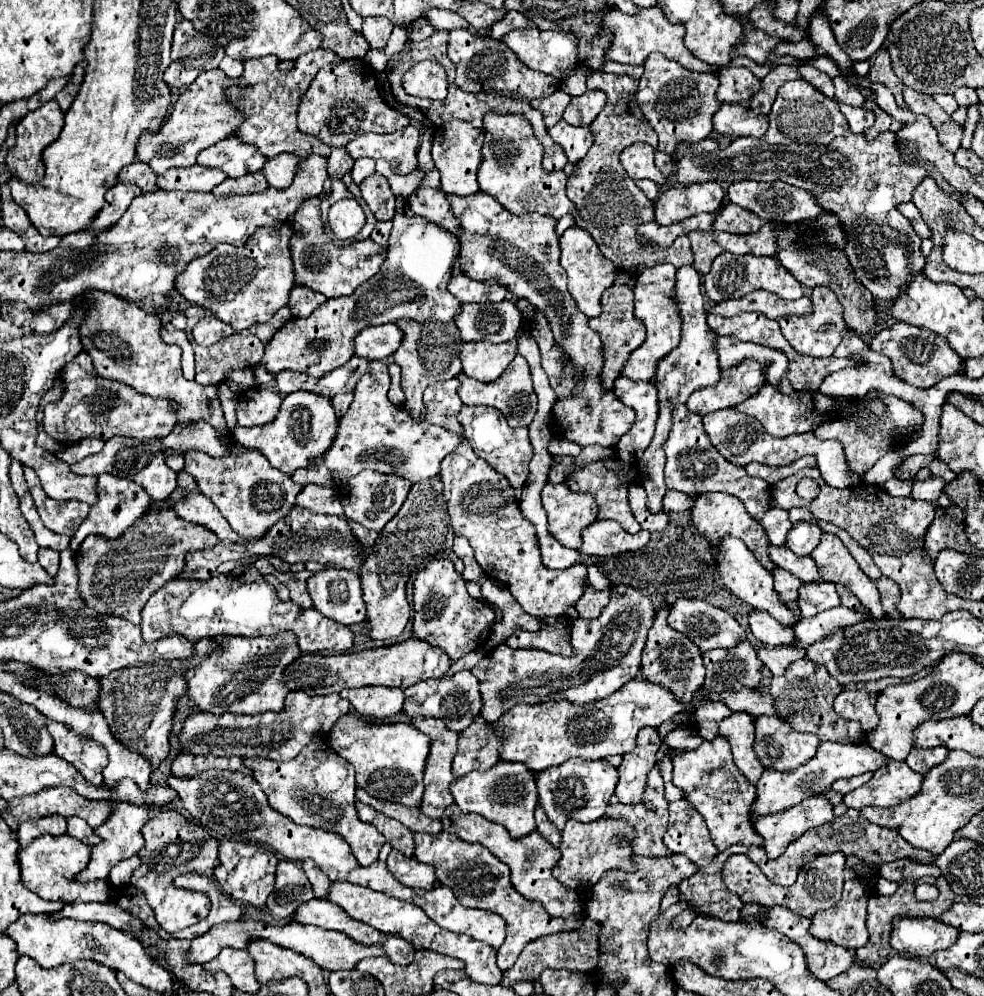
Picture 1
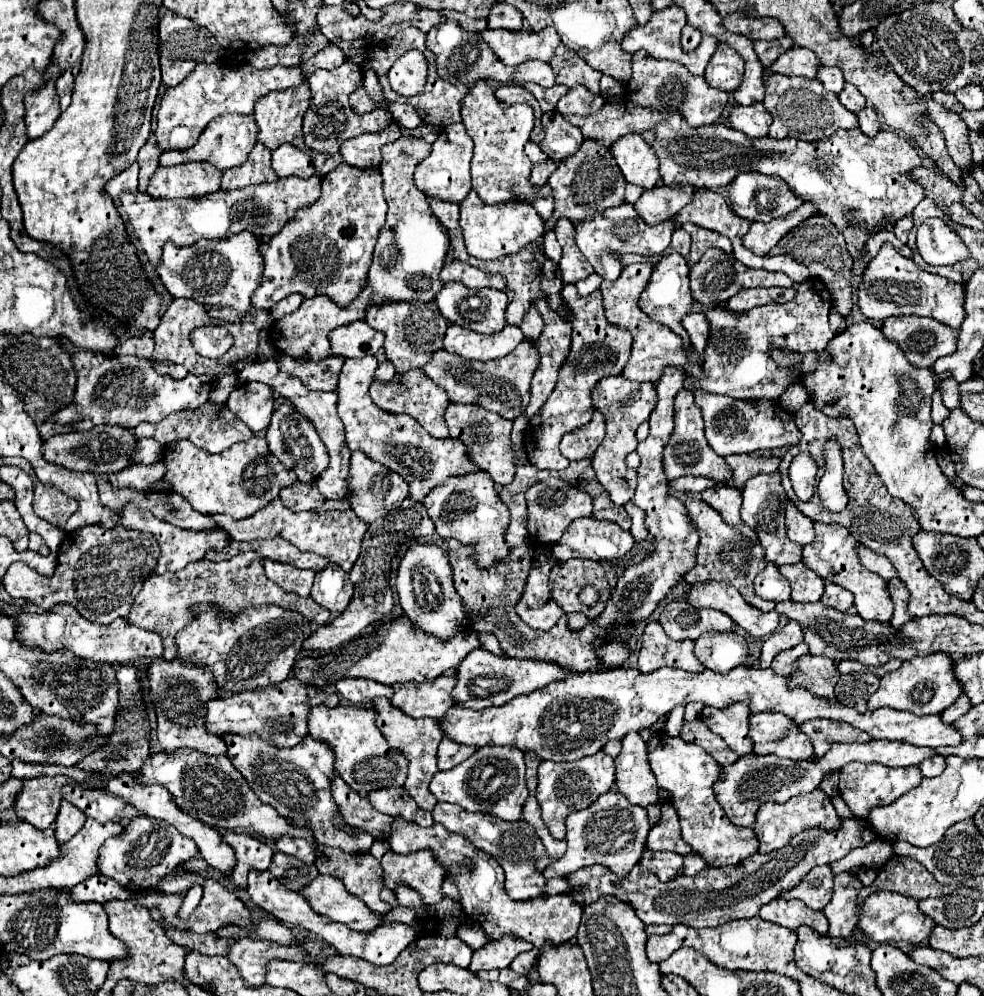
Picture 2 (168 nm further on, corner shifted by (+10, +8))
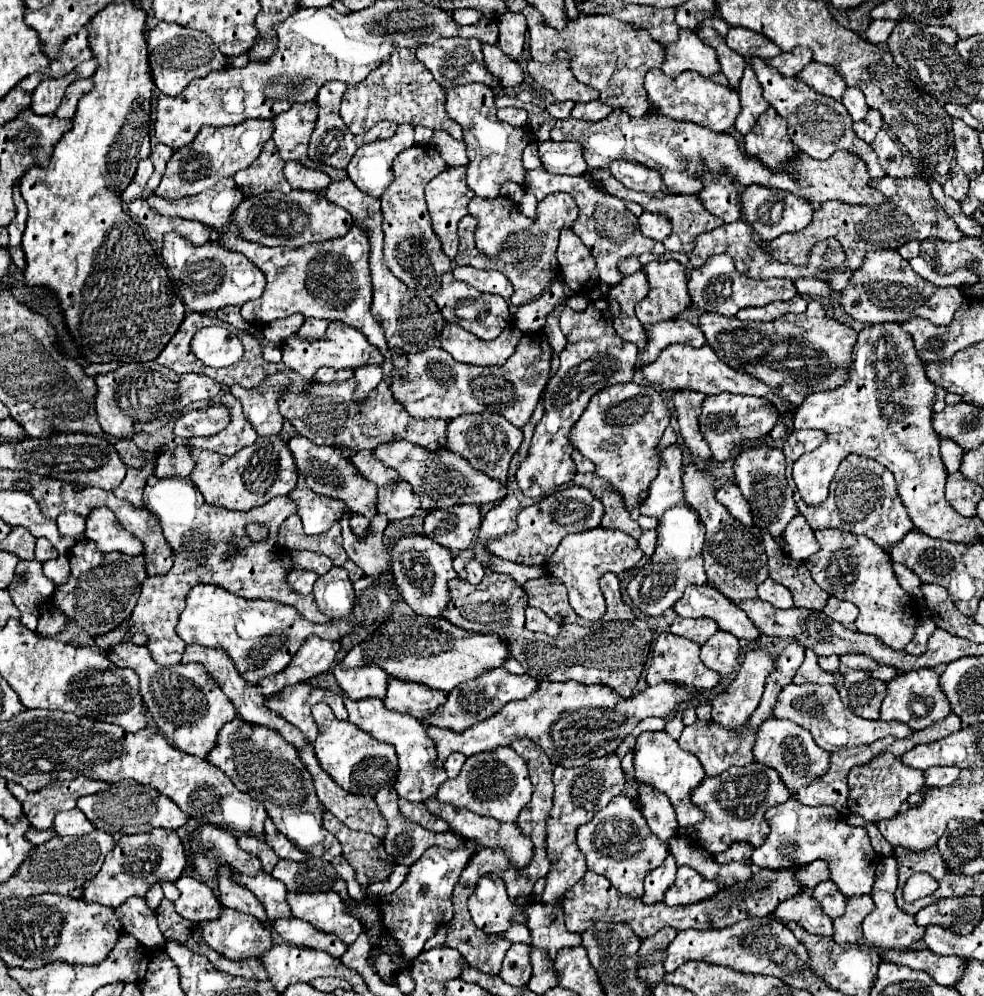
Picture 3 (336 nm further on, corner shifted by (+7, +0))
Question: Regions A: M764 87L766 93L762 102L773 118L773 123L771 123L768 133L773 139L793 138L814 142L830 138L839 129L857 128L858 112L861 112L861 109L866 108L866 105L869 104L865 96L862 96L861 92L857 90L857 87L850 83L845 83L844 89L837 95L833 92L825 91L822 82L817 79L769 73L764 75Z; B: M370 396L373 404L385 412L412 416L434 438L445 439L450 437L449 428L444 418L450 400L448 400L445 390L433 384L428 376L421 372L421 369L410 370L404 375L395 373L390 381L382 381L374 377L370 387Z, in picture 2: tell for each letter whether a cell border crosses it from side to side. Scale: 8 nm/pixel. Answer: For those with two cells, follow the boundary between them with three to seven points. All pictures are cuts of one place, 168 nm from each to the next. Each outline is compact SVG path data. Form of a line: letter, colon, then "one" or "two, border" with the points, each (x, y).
A: two, border (838, 94), (838, 99), (857, 115)
B: one

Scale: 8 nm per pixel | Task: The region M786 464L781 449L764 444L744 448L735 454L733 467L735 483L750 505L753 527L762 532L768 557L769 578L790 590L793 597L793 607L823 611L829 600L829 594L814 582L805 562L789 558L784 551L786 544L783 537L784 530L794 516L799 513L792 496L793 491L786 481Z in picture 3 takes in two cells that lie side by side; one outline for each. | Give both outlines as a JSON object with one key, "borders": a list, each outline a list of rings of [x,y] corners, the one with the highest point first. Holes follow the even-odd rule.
{"borders":[[[[764,444],[747,447],[735,454],[735,483],[741,490],[753,516],[753,527],[766,531],[781,550],[785,549],[784,530],[788,523],[799,513],[793,499],[793,491],[786,481],[786,460],[781,449]]],[[[766,531],[762,535],[768,557],[769,578],[790,590],[793,607],[823,611],[829,594],[814,582],[806,563],[789,558]]]]}

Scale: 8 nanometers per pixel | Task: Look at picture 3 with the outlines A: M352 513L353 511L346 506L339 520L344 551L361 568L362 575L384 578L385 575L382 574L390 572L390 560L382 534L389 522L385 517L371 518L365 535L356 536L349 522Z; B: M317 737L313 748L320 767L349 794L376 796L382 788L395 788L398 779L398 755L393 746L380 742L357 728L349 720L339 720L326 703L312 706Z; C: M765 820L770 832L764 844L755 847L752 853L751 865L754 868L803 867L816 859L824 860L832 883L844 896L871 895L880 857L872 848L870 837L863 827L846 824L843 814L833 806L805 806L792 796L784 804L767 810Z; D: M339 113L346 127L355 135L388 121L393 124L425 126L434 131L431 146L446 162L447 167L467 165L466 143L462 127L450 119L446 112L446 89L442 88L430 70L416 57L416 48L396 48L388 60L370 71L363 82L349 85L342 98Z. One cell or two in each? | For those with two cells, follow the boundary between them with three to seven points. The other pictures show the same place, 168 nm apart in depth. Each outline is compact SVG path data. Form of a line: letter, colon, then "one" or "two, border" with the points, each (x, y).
A: one
B: one
C: one
D: two, border (434, 131), (445, 130), (454, 138), (462, 140)

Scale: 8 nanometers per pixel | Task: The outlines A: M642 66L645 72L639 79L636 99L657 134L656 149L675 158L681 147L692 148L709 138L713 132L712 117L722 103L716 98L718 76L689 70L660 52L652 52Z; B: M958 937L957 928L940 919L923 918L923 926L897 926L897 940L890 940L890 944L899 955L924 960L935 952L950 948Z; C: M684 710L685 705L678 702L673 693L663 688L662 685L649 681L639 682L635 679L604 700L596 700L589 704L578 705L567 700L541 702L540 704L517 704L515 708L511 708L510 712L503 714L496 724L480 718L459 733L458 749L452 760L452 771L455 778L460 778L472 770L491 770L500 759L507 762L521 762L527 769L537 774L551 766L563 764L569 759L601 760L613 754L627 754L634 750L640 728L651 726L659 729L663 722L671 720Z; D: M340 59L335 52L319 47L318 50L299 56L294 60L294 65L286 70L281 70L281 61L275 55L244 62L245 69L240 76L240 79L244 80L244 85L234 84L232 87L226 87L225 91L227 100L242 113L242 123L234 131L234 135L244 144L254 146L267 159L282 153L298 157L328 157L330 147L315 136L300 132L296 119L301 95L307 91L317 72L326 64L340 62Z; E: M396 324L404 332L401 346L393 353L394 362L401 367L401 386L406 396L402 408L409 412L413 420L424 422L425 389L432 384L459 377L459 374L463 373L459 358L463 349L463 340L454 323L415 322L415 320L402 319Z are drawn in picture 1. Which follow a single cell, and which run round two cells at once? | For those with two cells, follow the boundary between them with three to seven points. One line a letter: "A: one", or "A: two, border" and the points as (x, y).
A: one
B: one
C: two, border (495, 724), (497, 732), (501, 736), (501, 743), (499, 745), (500, 758)
D: one
E: one

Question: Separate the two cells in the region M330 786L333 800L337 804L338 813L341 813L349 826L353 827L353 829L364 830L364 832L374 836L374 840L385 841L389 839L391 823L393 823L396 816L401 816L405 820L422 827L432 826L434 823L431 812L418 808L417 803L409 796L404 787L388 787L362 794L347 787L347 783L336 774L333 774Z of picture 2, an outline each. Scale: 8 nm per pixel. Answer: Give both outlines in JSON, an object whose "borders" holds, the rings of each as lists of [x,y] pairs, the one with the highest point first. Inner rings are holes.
{"borders":[[[[333,774],[330,786],[338,813],[349,826],[364,830],[374,836],[374,840],[389,839],[394,817],[375,810],[367,794],[351,790],[339,775]]],[[[388,787],[371,791],[367,794],[370,802],[378,812],[391,817],[401,816],[422,827],[432,826],[434,818],[431,812],[418,808],[415,800],[409,796],[404,787]]]]}

